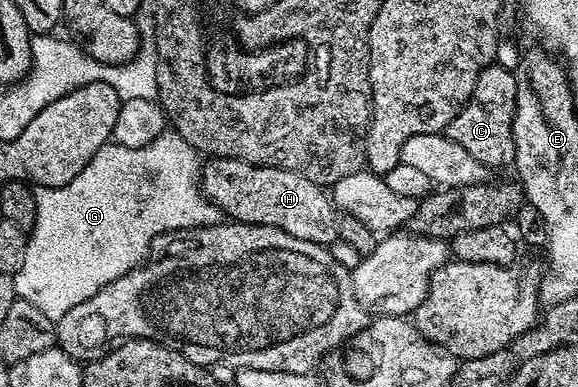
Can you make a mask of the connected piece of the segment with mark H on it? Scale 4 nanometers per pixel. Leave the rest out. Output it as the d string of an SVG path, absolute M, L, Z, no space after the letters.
M213 155L208 161L200 173L200 187L225 217L241 224L273 224L294 238L325 246L337 239L337 209L329 193L310 178L275 163L251 164L222 155Z

